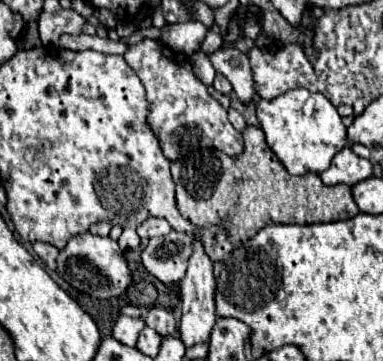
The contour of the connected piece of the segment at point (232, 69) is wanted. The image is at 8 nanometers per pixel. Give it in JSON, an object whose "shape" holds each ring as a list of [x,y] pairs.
{"shape":[[[230,47],[230,49],[222,49],[222,51],[214,53],[214,57],[210,57],[210,61],[212,61],[214,69],[232,83],[238,99],[244,105],[256,101],[258,93],[254,87],[254,75],[252,75],[246,53],[240,53],[238,49]]]}

